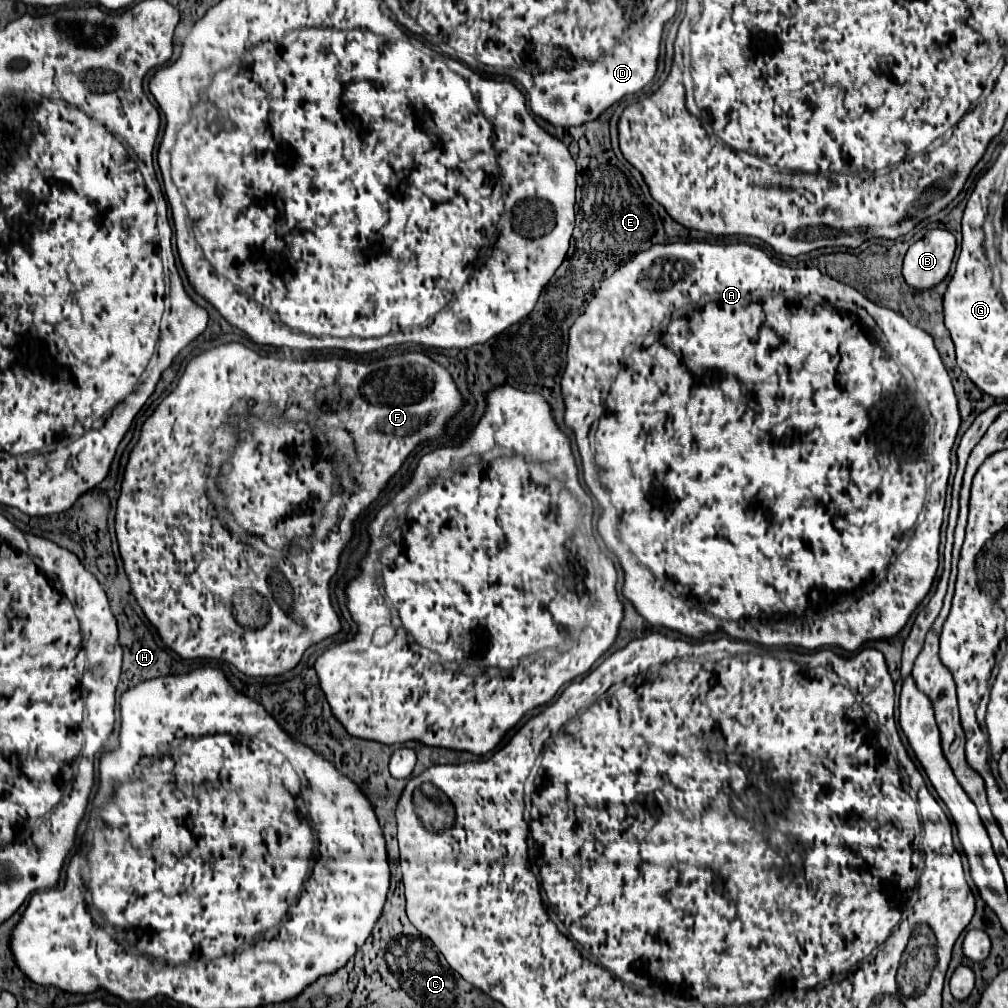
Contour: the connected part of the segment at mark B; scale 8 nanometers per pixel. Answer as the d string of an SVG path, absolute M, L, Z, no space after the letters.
M935 228L917 240L905 254L903 276L909 286L925 290L939 284L951 266L955 254L955 236L949 230Z

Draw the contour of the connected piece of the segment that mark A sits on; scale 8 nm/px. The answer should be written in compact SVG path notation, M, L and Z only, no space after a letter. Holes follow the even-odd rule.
M675 242L675 244L655 244L645 252L639 252L625 266L621 266L615 274L605 278L601 286L593 292L593 296L585 302L583 314L573 322L569 330L569 346L567 346L567 366L561 378L561 394L565 402L565 424L573 430L583 465L584 480L597 504L601 508L601 516L597 522L597 532L607 544L607 550L617 556L619 566L625 574L623 596L633 604L639 616L643 616L651 626L667 628L677 634L683 634L693 640L703 640L709 634L725 632L727 636L743 642L757 642L763 646L797 646L805 650L821 650L821 648L841 648L845 652L855 652L863 644L871 640L885 640L897 636L907 624L913 610L927 596L935 572L937 572L937 548L939 548L939 530L943 524L945 497L951 468L951 448L955 444L961 423L957 396L953 392L951 376L947 374L937 348L933 346L933 338L919 330L913 322L909 322L903 314L879 306L866 296L857 292L847 284L833 280L831 276L821 274L817 268L787 268L775 264L763 250L749 244L709 244L709 242ZM929 462L933 462L933 484L927 488L927 472ZM909 532L909 546L899 552L899 544Z

